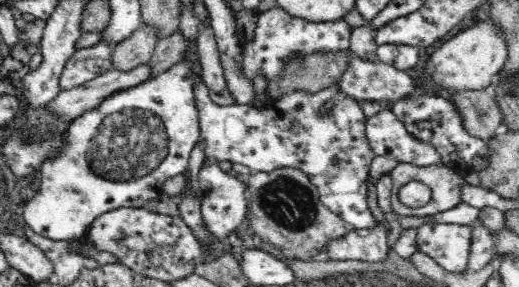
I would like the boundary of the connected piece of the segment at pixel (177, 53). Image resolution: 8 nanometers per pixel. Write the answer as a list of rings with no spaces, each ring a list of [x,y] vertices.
[[[179,29],[175,34],[161,38],[157,46],[154,47],[154,53],[149,63],[150,69],[152,69],[150,77],[154,78],[159,73],[167,71],[169,67],[173,67],[183,61],[189,45],[191,45],[191,42],[181,34]]]

